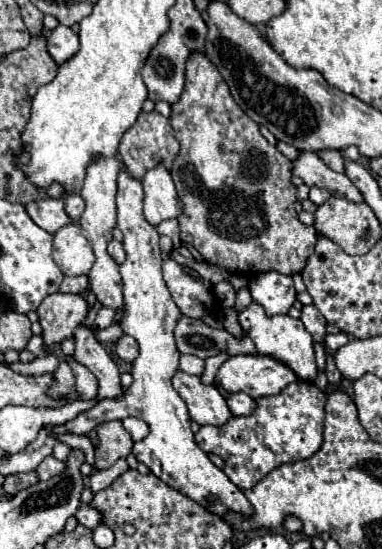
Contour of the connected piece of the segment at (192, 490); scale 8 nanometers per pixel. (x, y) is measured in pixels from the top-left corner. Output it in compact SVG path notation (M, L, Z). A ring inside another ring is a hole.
M125 167L119 171L117 179L117 227L123 233L123 249L127 259L119 265L123 277L123 297L125 297L125 317L119 323L123 331L137 339L139 357L133 361L135 379L133 385L123 393L121 399L103 399L89 411L77 415L75 419L57 425L55 433L75 433L87 435L91 429L99 427L103 421L139 417L149 425L149 435L135 442L132 454L145 463L153 475L165 481L169 487L185 493L211 513L223 515L225 511L237 511L251 515L251 503L245 499L241 489L229 481L229 477L217 469L205 451L201 451L193 439L191 419L185 401L171 385L171 377L179 367L179 351L173 339L173 329L177 319L181 319L181 309L173 303L169 289L165 287L161 275L161 249L159 233L143 217L143 187L139 179L133 179ZM207 495L215 495L215 503L207 503Z

